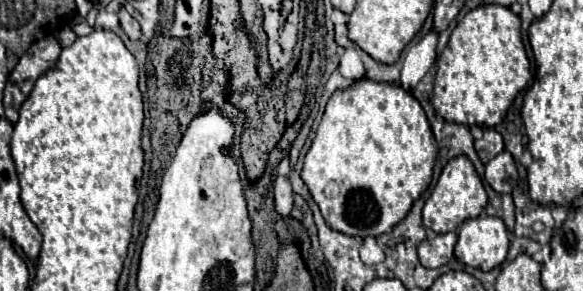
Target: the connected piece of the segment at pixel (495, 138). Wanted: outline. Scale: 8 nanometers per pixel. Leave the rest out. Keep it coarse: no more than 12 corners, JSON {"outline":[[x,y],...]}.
{"outline":[[485,129],[475,141],[475,151],[483,163],[503,151],[503,137]]}

